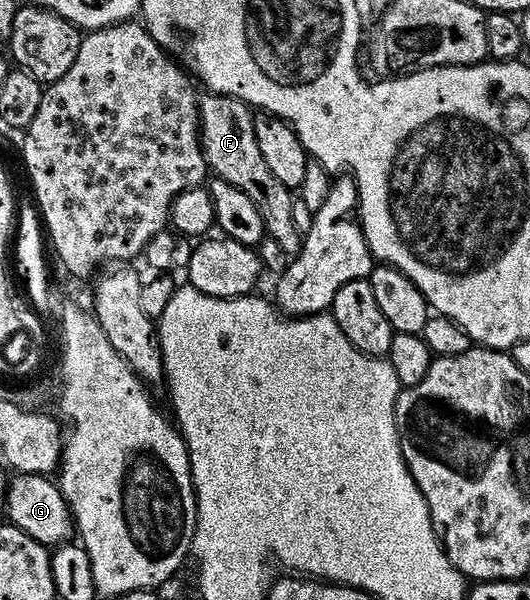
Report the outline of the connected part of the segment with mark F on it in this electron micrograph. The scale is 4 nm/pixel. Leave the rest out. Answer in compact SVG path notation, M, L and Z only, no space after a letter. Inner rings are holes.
M212 92L206 93L200 99L199 109L201 147L205 153L206 167L216 177L239 188L239 192L244 192L251 200L251 204L259 208L266 235L275 239L290 256L297 254L301 251L303 236L299 228L295 228L295 220L291 220L291 204L295 194L290 187L279 184L279 180L275 180L271 168L267 168L267 163L259 153L259 143L255 140L254 111L237 98L228 98L225 94Z

